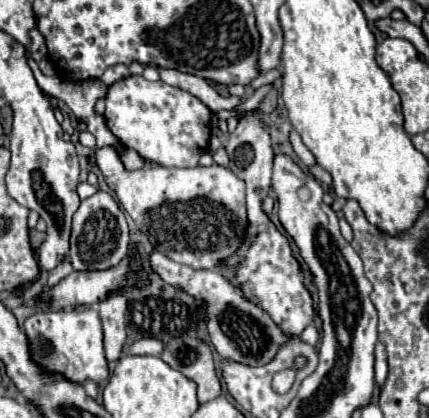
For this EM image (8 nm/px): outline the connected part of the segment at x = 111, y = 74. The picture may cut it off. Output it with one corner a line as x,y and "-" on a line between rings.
117,64
106,69
103,75
100,77
100,80
106,85
110,86
111,84
130,76
129,69
124,64

